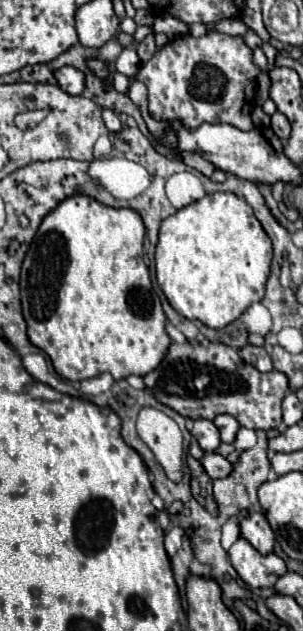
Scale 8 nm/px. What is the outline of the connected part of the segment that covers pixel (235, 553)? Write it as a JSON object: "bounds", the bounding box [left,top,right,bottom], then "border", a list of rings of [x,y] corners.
{"bounds":[229,538,287,588],"border":[[[239,538],[231,550],[229,550],[229,560],[237,574],[243,578],[253,588],[271,588],[281,574],[287,572],[287,566],[283,558],[277,554],[261,554],[245,542],[245,538]]]}

